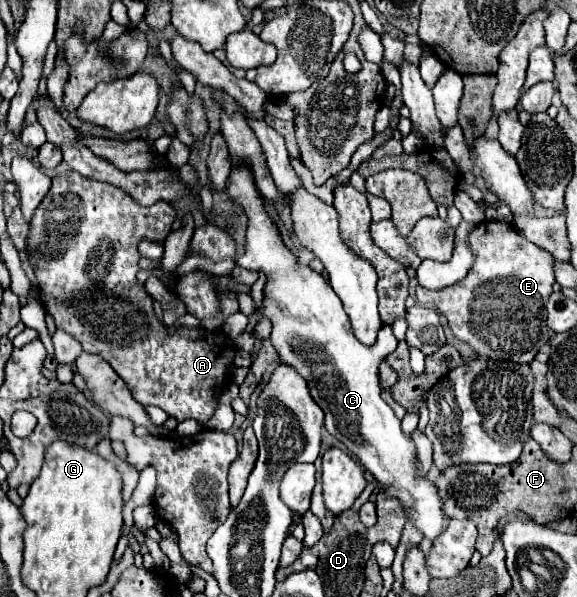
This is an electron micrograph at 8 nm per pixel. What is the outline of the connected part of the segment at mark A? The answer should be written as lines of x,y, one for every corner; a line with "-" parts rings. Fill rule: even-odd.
66,172
52,180
50,192
32,216
26,238
26,254
40,286
40,302
60,330
72,334
82,344
84,352
102,356
128,384
132,396
140,404
160,406
178,422
194,418
204,426
212,418
218,398
228,386
228,368
234,364
236,344
232,346
232,340
222,330
210,332
204,328
180,326
176,332
168,332
154,314
152,296
142,284
138,284
138,244
142,240
166,240
172,232
172,222
174,208
168,202
156,202
144,208
112,184
92,182
78,172
-
88,272
106,274
100,282
96,282

